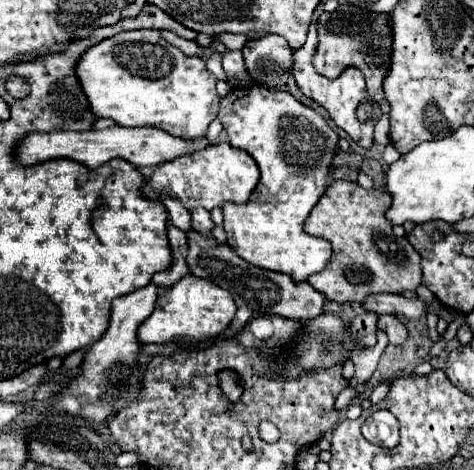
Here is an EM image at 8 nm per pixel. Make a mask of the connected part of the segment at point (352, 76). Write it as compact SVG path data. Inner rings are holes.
M301 47L301 49L297 49L293 53L293 77L295 77L297 85L299 85L299 89L307 97L315 99L319 105L323 105L329 111L329 115L331 115L331 119L335 121L337 127L341 127L343 131L347 131L349 137L355 143L359 143L361 147L371 147L371 143L373 143L373 129L375 129L375 123L381 117L381 109L379 109L377 101L373 101L369 97L363 73L359 69L349 67L337 79L327 79L325 75L319 75L319 73L313 71L311 61L309 61L307 55L303 55L303 47ZM359 105L361 105L361 121L357 117L357 107Z

